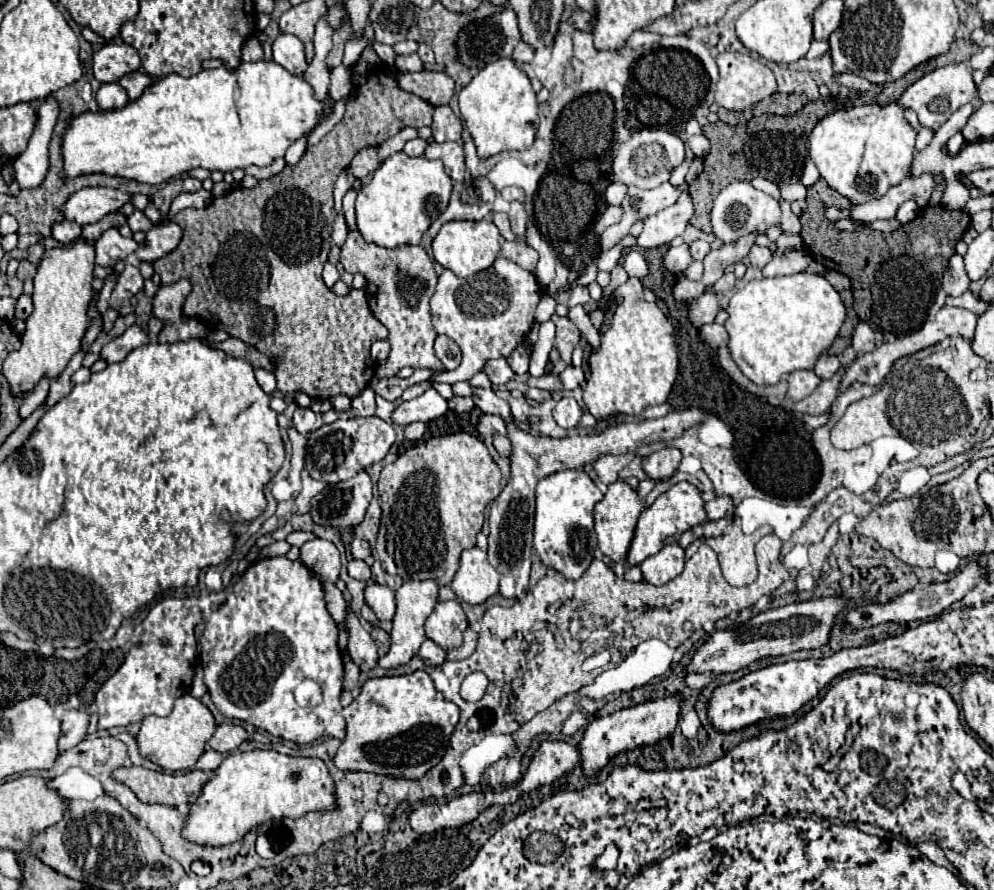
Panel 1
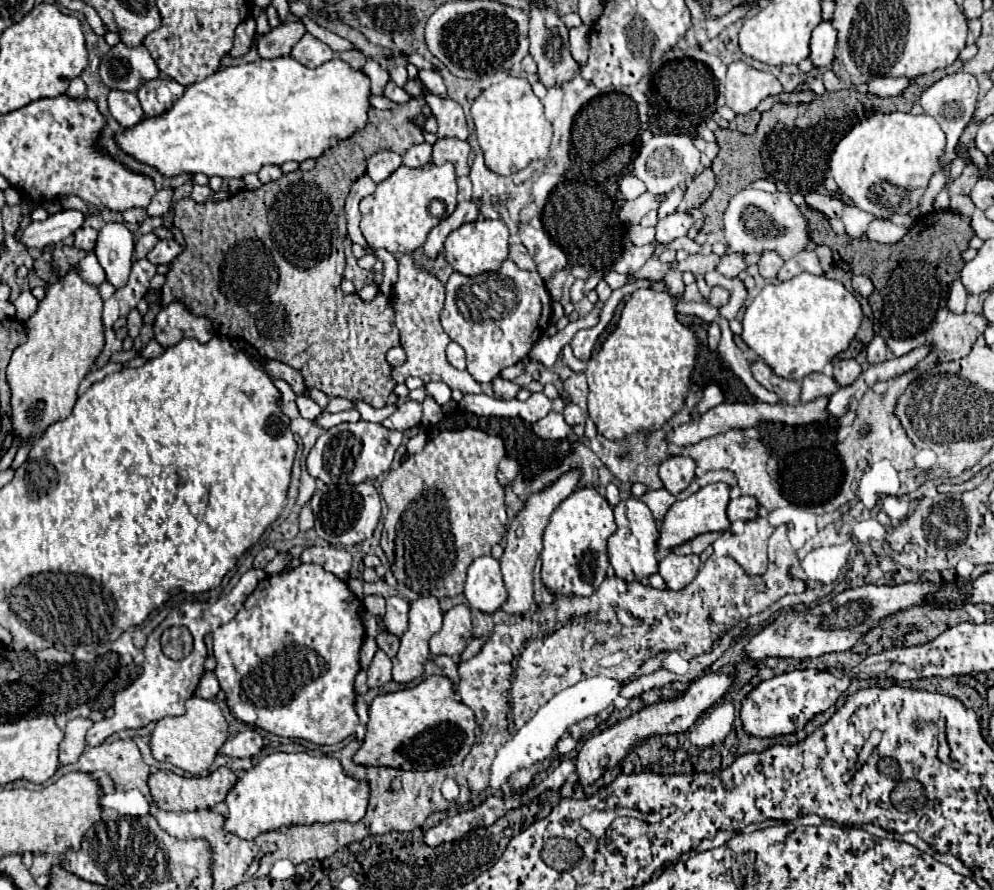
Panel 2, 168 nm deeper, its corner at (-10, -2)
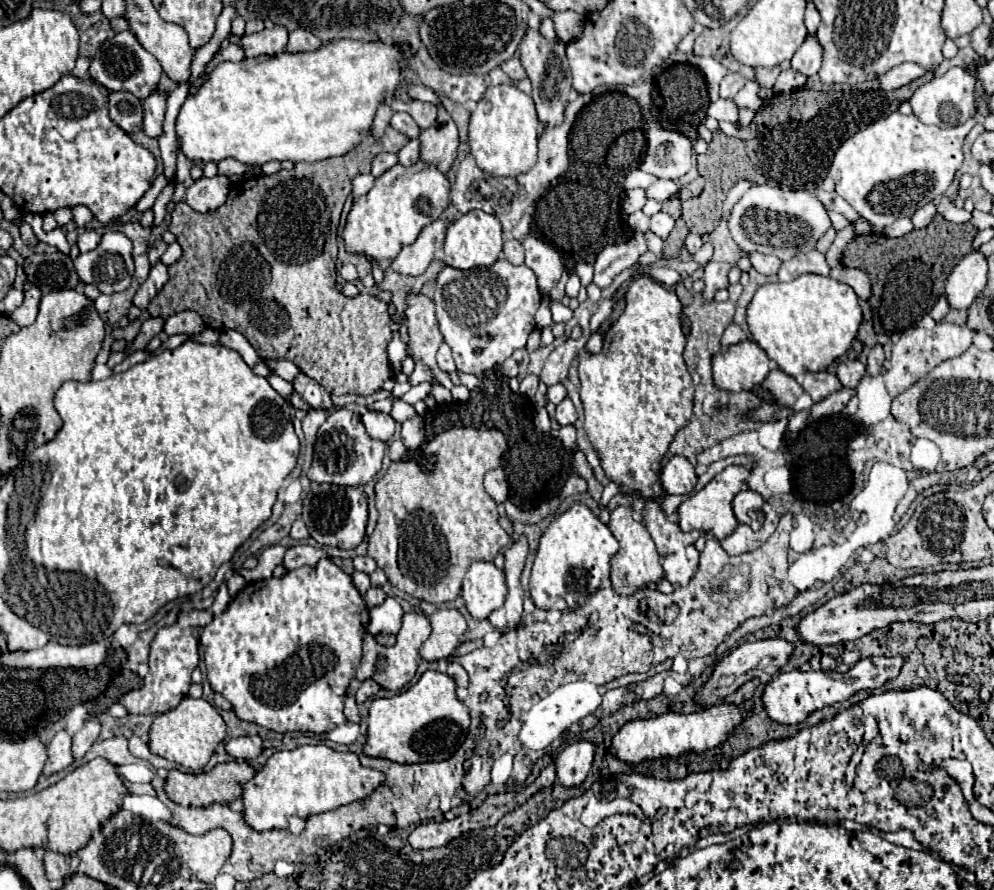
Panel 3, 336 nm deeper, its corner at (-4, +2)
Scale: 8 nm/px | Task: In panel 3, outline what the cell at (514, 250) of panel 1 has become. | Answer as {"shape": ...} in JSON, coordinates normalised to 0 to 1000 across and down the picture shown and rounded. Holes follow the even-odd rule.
{"shape":[[[511,270],[507,272],[507,290],[515,297],[527,297],[527,279],[521,270]]]}

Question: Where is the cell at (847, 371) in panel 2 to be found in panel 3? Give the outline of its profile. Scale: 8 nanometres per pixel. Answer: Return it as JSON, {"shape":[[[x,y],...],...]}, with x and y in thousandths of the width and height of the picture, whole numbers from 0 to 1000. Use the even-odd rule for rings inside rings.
{"shape":[[[865,404],[845,407],[843,416],[841,416],[841,422],[843,422],[843,427],[847,429],[849,436],[861,436],[869,420],[871,420],[871,413],[869,413],[869,409]]]}

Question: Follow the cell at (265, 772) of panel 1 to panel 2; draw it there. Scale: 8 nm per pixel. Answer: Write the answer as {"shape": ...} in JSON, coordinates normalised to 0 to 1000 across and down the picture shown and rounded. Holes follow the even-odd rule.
{"shape":[[[278,845],[264,852],[254,865],[241,872],[237,883],[229,890],[229,917],[225,930],[245,944],[254,944],[264,935],[280,933],[284,928],[338,921],[360,924],[368,915],[370,897],[370,879],[350,872],[336,849]]]}

